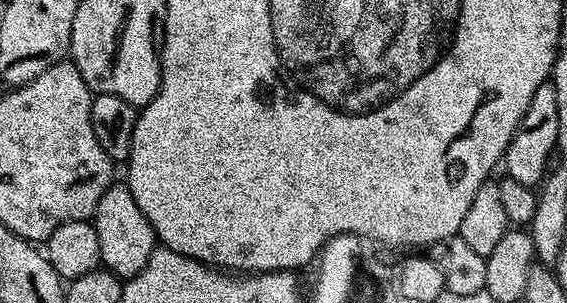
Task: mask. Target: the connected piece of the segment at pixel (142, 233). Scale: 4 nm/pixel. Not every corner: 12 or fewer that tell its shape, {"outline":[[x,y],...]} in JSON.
{"outline":[[111,184],[92,221],[101,265],[135,278],[156,235],[129,185]]}

